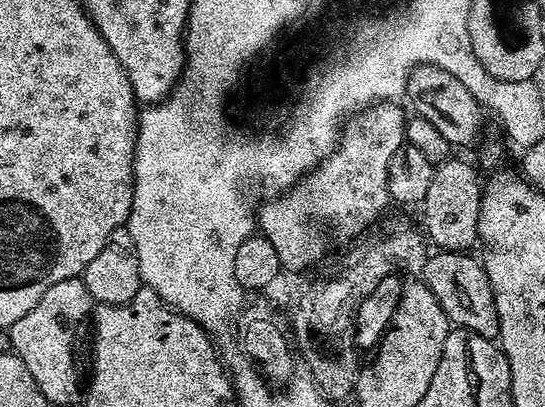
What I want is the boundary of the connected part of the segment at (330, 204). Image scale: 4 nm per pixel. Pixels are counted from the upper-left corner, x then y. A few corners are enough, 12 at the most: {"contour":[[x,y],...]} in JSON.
{"contour":[[392,101],[353,115],[336,149],[259,204],[281,268],[306,270],[328,234],[389,205],[406,142]]}

